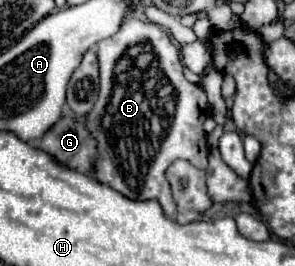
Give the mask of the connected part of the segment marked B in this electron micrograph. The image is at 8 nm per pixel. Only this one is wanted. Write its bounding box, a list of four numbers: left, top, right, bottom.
[88,16,210,218]

